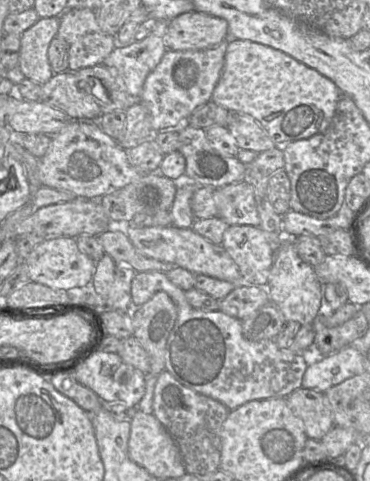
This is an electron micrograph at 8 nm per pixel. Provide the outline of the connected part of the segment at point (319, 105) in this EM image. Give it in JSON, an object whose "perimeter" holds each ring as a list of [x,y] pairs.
{"perimeter":[[[230,39],[211,100],[228,111],[253,117],[275,146],[324,132],[343,94],[328,78],[284,52],[250,40]]]}

